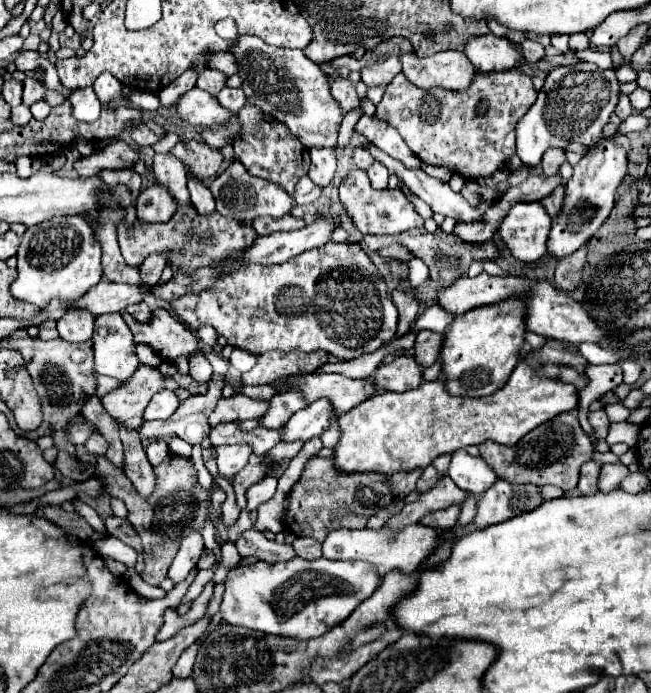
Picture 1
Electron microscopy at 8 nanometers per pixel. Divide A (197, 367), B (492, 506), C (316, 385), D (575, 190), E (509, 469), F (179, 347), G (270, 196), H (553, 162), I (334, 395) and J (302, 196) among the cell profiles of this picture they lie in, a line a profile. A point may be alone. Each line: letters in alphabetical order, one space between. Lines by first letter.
A
B
C I
D
E
F
G
H
J

